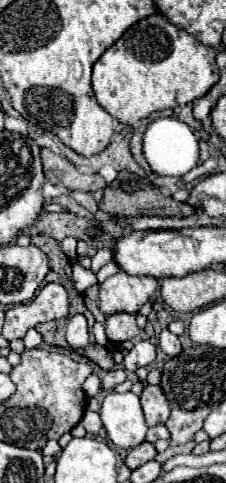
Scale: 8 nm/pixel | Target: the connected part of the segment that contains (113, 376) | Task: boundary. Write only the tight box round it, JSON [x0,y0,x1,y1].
[101,368,127,390]

